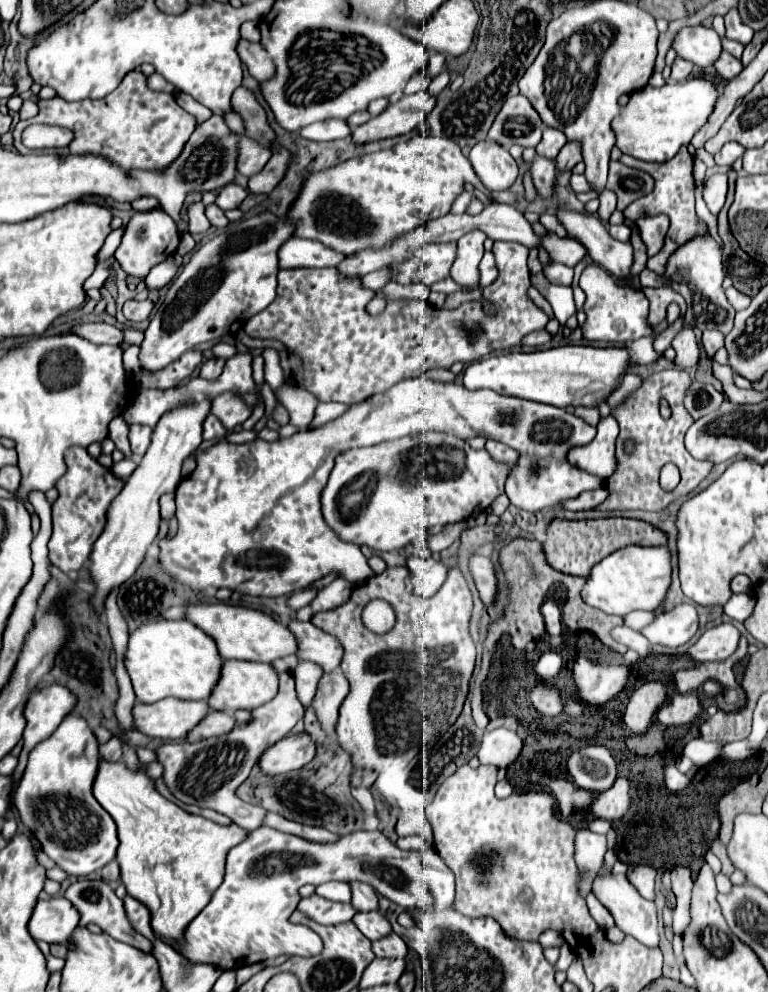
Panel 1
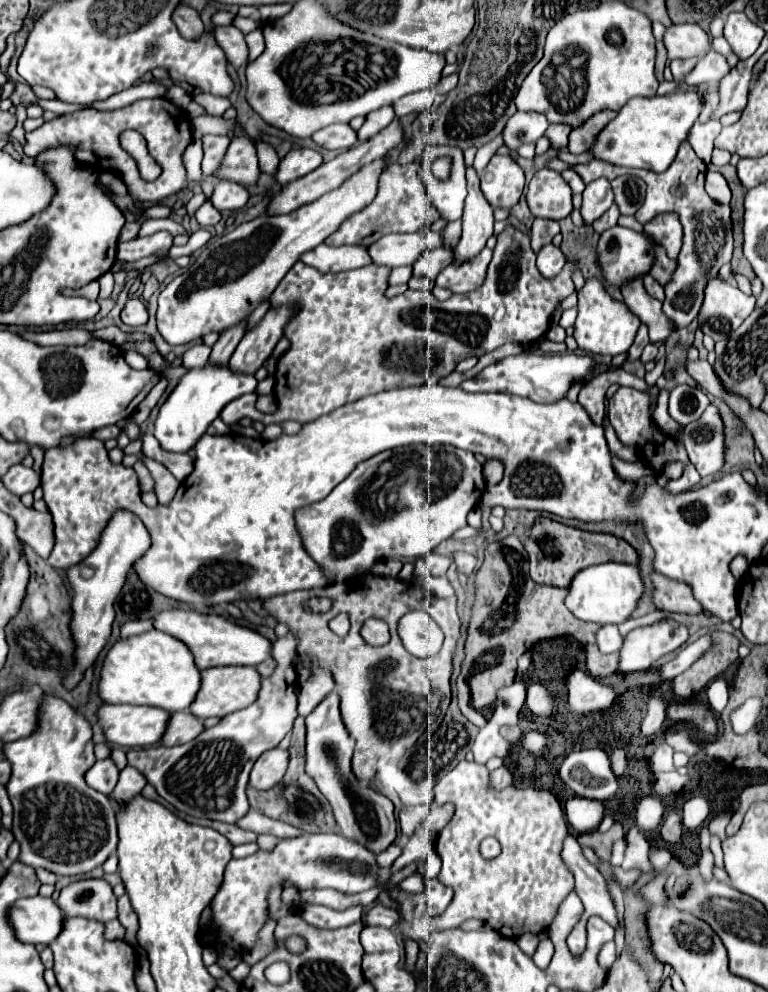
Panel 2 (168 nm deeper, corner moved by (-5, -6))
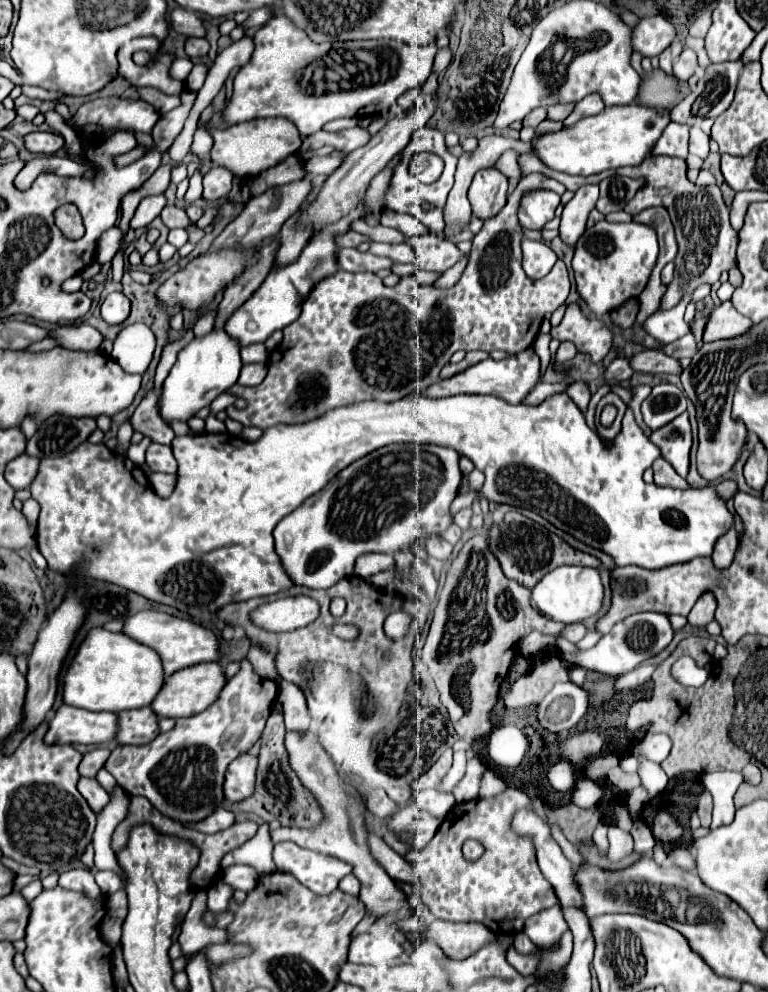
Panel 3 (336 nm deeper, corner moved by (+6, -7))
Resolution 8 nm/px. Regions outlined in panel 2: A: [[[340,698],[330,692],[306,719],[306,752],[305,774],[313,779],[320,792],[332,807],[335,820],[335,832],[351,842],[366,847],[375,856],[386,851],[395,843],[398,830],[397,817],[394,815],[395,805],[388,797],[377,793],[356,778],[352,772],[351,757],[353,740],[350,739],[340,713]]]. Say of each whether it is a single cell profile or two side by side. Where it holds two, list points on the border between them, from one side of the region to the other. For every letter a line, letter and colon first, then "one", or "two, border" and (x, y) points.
A: one

